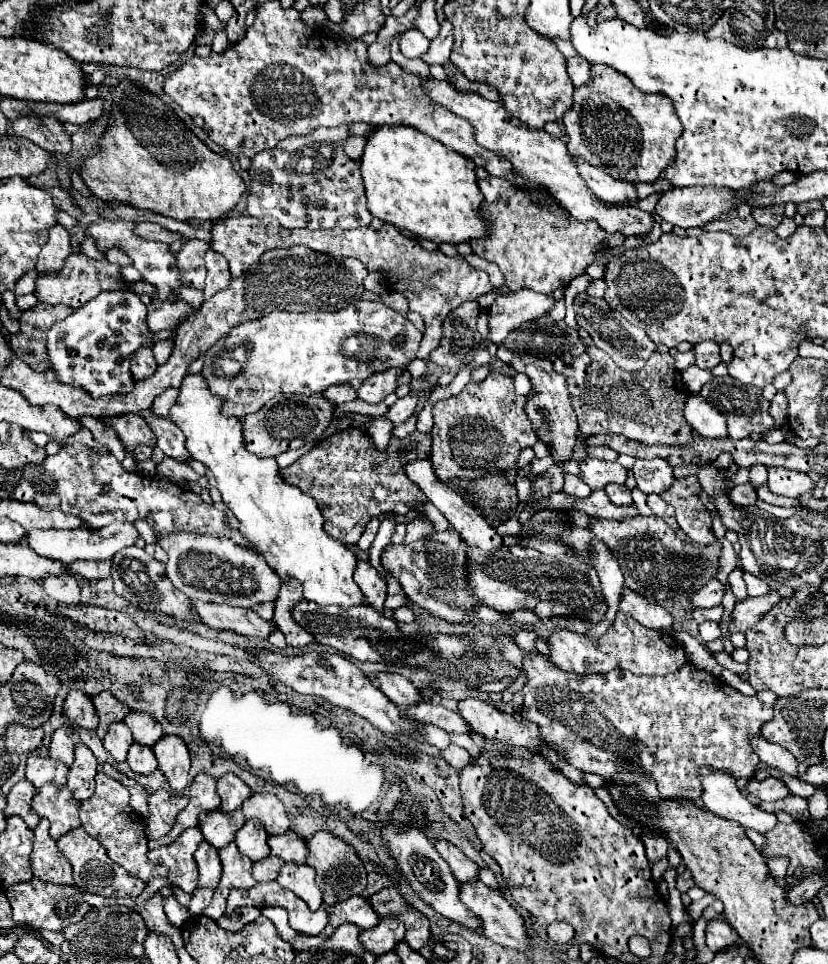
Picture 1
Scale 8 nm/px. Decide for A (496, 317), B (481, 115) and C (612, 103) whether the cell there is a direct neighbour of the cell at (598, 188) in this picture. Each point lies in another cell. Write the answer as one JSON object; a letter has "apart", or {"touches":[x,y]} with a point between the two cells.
{"A":"apart","B":{"touches":[590,188]},"C":{"touches":[600,168]}}

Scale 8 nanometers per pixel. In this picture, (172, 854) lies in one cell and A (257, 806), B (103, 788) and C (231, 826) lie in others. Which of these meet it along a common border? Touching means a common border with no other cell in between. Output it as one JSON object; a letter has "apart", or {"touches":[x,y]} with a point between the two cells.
{"A":"apart","B":{"touches":[156,864]},"C":{"touches":[201,832]}}

